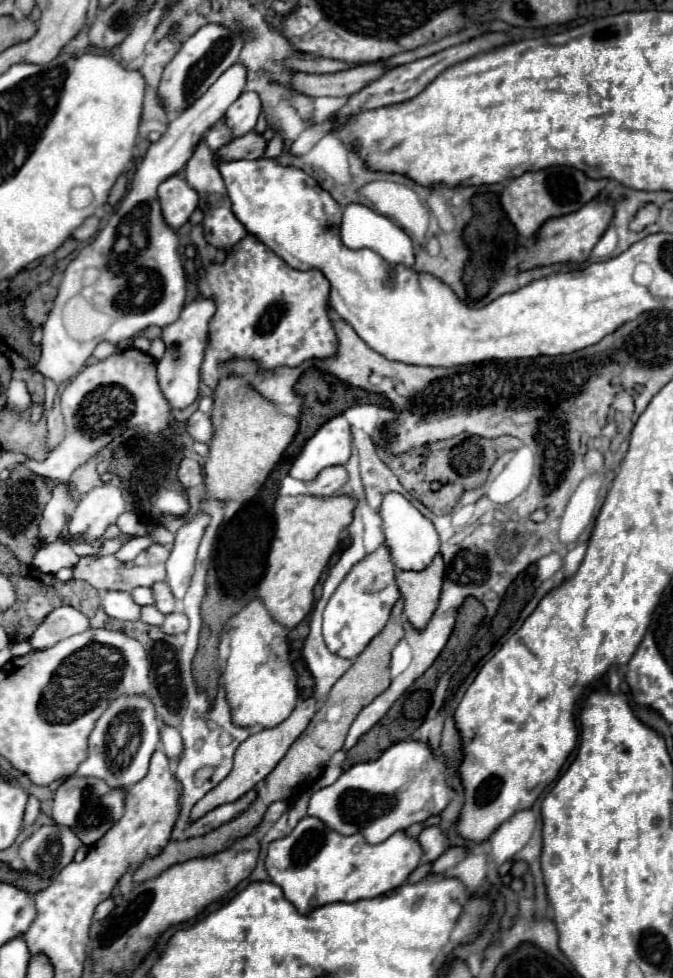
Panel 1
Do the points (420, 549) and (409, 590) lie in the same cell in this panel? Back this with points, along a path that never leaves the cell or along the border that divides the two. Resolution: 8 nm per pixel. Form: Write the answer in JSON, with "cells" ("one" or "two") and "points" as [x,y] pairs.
{"cells":"two","points":[[397,569],[407,571],[425,570],[426,566],[429,566],[433,562],[434,556],[440,553]]}

